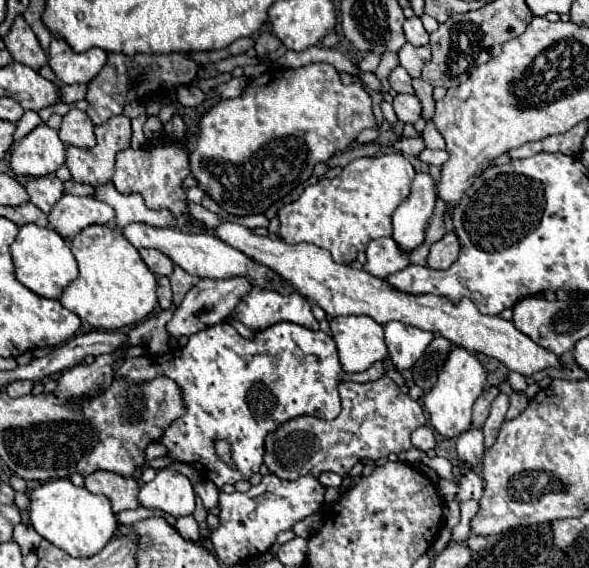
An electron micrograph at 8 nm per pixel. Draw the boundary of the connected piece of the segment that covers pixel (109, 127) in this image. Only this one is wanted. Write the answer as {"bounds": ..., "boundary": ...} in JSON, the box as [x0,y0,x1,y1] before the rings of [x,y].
{"bounds":[66,114,130,184],"boundary":[[[124,114],[112,116],[108,122],[94,126],[96,134],[96,146],[94,148],[78,148],[78,146],[68,146],[66,148],[66,166],[70,168],[72,180],[82,182],[82,184],[106,184],[112,180],[114,174],[114,156],[118,150],[124,150],[130,146],[130,118]]]}

